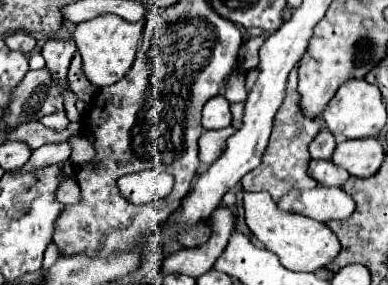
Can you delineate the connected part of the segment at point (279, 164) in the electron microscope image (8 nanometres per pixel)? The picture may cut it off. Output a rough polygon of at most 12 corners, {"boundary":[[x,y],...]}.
{"boundary":[[297,69],[257,169],[243,189],[275,201],[313,187],[309,143],[325,127],[299,107]]}

